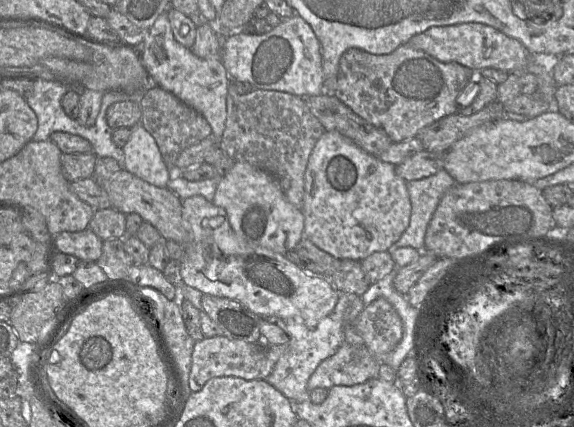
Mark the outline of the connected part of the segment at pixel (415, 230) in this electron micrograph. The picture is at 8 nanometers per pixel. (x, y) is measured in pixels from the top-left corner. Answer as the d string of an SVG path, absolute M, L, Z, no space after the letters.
M444 169L431 176L407 182L411 201L410 223L390 249L412 247L423 251L425 233L433 213L442 196L455 184L456 181Z

